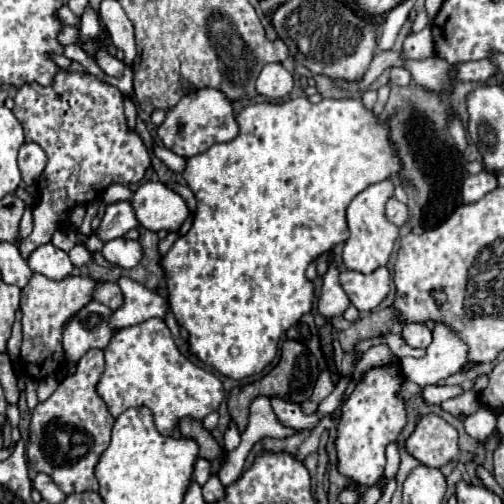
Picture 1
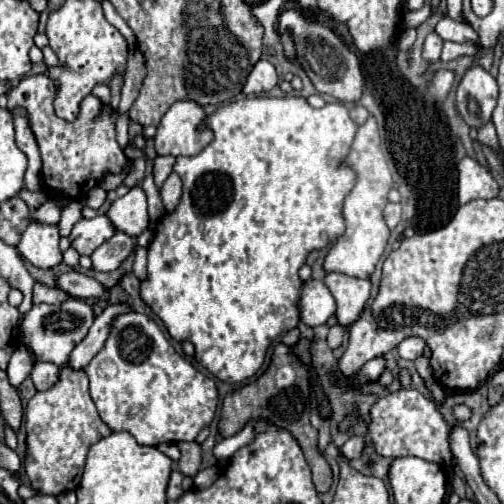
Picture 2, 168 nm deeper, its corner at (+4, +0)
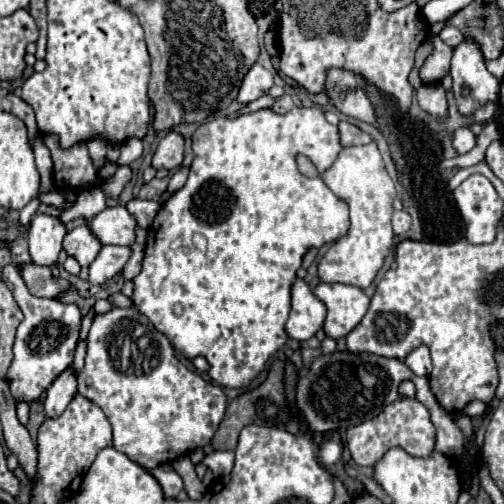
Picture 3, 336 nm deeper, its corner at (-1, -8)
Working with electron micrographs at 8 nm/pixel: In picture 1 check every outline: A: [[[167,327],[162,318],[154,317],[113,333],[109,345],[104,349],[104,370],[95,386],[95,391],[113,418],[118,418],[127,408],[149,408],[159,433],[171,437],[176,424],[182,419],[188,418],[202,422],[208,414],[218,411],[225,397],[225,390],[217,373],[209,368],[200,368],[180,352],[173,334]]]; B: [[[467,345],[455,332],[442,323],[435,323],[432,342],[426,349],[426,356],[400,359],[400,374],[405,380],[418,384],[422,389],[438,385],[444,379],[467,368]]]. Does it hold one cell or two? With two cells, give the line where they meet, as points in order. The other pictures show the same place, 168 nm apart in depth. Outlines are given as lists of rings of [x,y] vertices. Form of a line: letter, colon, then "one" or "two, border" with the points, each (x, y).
A: one
B: one

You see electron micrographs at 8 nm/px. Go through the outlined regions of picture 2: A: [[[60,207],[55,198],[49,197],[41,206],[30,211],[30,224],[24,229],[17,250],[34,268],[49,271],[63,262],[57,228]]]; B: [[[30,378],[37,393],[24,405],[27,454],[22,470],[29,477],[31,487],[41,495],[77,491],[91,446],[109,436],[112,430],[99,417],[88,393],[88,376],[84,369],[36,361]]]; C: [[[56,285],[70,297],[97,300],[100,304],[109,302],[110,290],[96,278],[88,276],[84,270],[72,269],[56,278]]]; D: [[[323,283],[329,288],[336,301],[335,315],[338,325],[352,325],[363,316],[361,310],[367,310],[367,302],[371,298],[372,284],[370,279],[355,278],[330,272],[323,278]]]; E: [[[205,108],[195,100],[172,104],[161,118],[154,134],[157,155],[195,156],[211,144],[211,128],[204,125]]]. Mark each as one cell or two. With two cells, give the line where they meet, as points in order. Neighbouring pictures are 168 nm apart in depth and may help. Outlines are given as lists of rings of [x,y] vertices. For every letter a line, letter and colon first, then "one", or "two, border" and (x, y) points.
A: two, border (30, 221), (43, 223), (56, 225)
B: two, border (60, 367), (54, 383), (46, 390), (37, 391)
C: one
D: one
E: one

